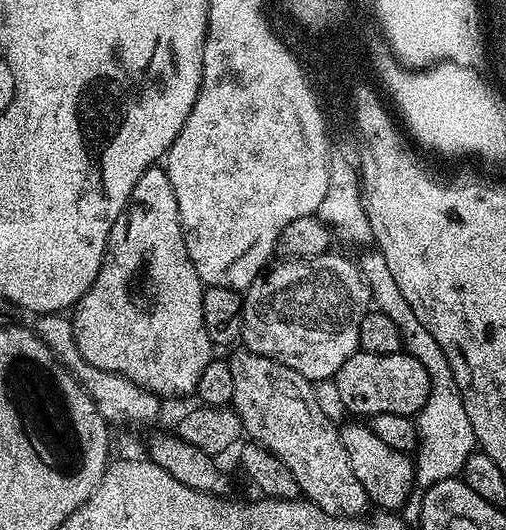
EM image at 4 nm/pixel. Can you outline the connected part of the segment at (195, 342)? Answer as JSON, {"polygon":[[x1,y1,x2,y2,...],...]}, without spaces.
{"polygon":[[158,164,147,168,147,172,139,176,139,184,131,188,129,203,123,208,119,220,115,220,115,228,111,228,109,246,105,249,105,259,95,284,91,284,89,291,79,299,72,311,74,314,73,318,71,314,71,325,75,332,75,344,79,344,79,352,83,352,87,364,95,364,95,368,105,369,109,373,121,374,127,380,157,395,161,400,177,398,180,394,192,395,199,384,199,376,203,376,203,368,207,368,207,364,215,358,213,341,207,336,207,328,203,324,204,295,201,277,195,272,195,264,191,264,191,256,187,252,187,244,179,220,179,204,175,204,175,188,171,188,171,180,167,176,164,165]]}

